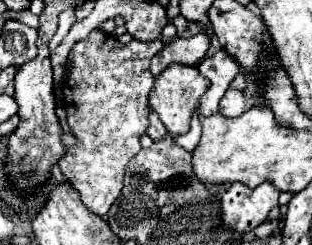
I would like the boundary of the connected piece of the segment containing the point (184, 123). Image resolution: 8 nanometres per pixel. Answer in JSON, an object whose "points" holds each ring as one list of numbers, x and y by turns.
{"points":[[173,65,167,67,153,85,153,91,149,93,149,107,159,115,161,123,169,131,169,135,181,135,189,131,189,115,197,107,205,87,209,87,209,81,199,73,197,67,187,67,187,65]]}

